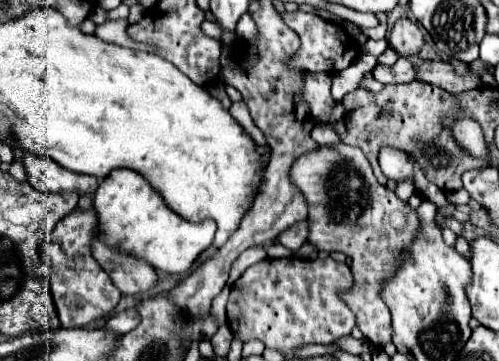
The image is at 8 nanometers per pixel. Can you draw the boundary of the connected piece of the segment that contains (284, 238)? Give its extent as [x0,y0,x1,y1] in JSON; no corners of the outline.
[277,221,307,251]

